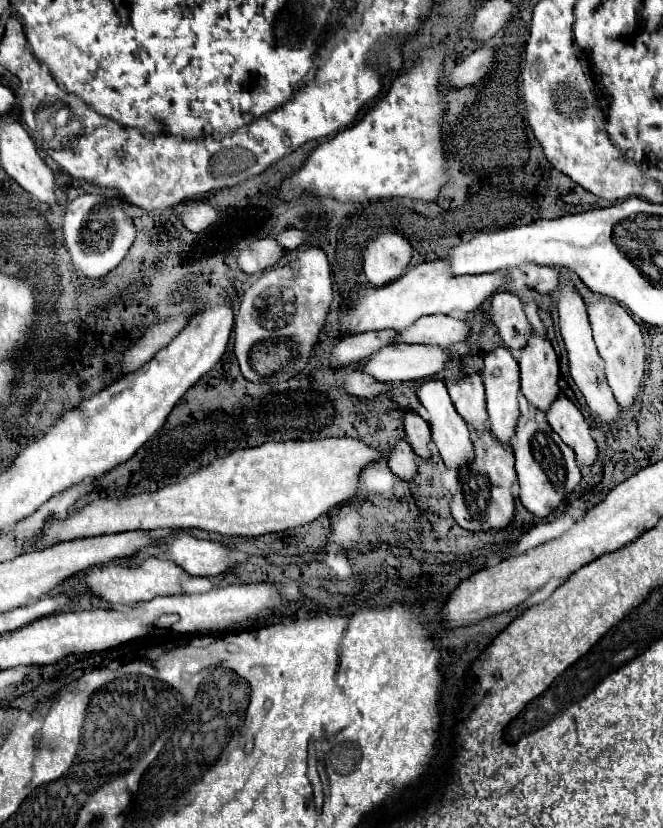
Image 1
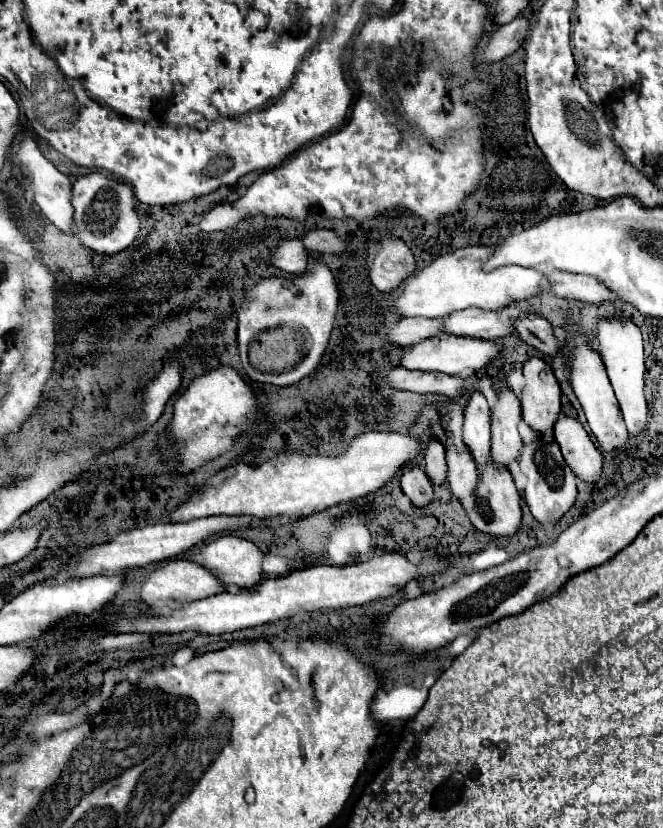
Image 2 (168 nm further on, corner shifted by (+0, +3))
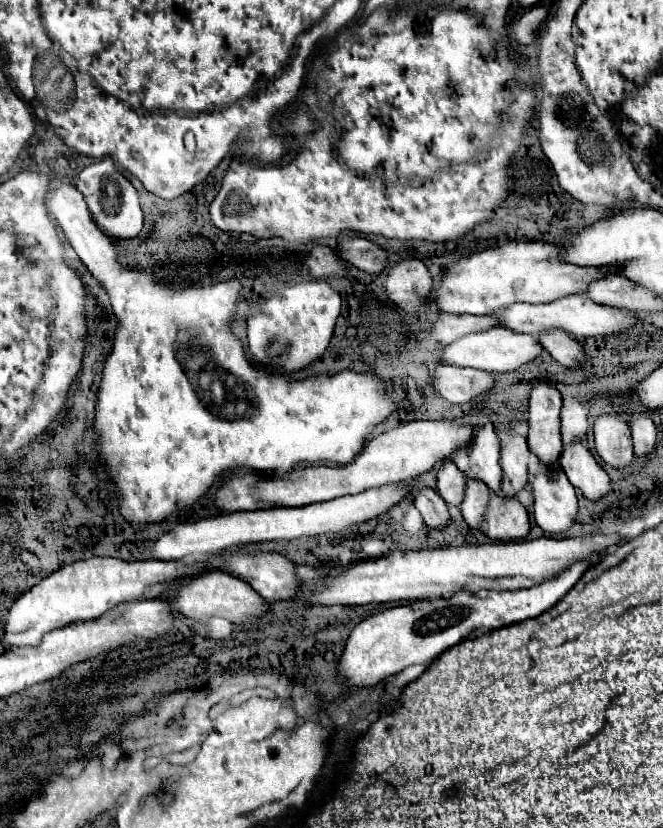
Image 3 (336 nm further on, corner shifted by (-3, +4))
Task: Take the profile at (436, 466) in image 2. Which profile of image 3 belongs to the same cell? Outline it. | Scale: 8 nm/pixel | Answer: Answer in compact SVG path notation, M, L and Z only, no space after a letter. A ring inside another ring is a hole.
M445 461L437 473L437 491L447 505L459 507L465 497L467 477L455 467L453 461Z

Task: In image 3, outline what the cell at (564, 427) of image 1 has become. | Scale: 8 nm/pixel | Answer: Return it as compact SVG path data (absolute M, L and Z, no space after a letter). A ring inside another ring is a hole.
M575 441L569 447L565 447L559 463L565 475L569 477L571 485L579 489L585 499L599 501L609 493L609 475L603 471L603 467L595 461L595 457L583 443Z

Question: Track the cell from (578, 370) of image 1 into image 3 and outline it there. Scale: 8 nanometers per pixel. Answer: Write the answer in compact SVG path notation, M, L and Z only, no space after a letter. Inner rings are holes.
M621 415L595 417L595 449L609 467L625 469L631 465L631 431Z

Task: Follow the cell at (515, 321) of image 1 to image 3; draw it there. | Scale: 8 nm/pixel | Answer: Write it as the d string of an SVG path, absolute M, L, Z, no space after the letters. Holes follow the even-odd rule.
M549 331L549 333L537 335L537 339L541 341L541 345L545 345L545 349L551 353L551 357L555 361L559 361L563 367L579 369L583 365L585 351L571 335L563 333L563 331Z

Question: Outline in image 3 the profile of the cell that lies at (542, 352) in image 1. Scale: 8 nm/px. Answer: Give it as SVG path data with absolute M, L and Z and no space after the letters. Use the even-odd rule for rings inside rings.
M535 383L529 399L529 451L543 463L553 465L563 451L559 431L561 395L549 383Z

